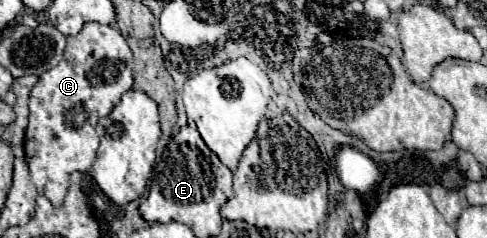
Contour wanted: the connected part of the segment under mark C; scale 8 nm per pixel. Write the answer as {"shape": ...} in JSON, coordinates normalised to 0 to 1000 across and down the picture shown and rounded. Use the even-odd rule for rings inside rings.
{"shape":[[[181,97],[172,113],[177,122],[168,122],[156,155],[140,155],[127,256],[111,290],[86,307],[62,391],[62,517],[49,584],[53,685],[62,702],[66,769],[74,777],[78,811],[94,819],[111,870],[123,870],[131,845],[131,819],[144,777],[144,727],[172,727],[193,685],[201,626],[201,567],[193,534],[205,492],[230,466],[230,450],[246,424],[251,391],[259,391],[275,340],[275,239],[251,139],[242,122],[230,122],[226,105],[205,97]]]}

